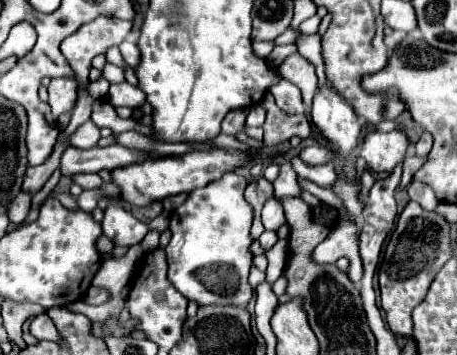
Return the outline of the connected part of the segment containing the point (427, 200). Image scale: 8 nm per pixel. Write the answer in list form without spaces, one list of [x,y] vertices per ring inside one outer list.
[[[413,181],[409,187],[407,187],[407,195],[411,201],[417,201],[421,207],[425,207],[427,211],[433,211],[437,205],[439,205],[439,199],[435,197],[435,193],[431,191],[431,187],[423,185],[423,183],[417,183]]]

